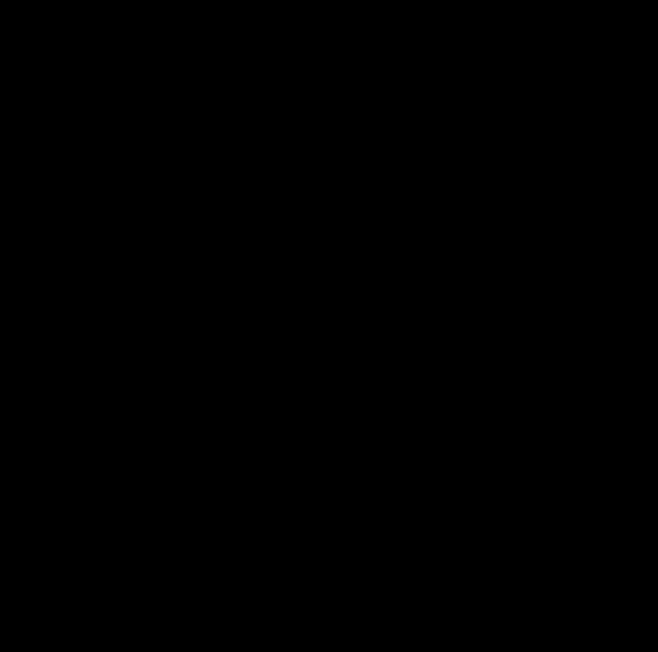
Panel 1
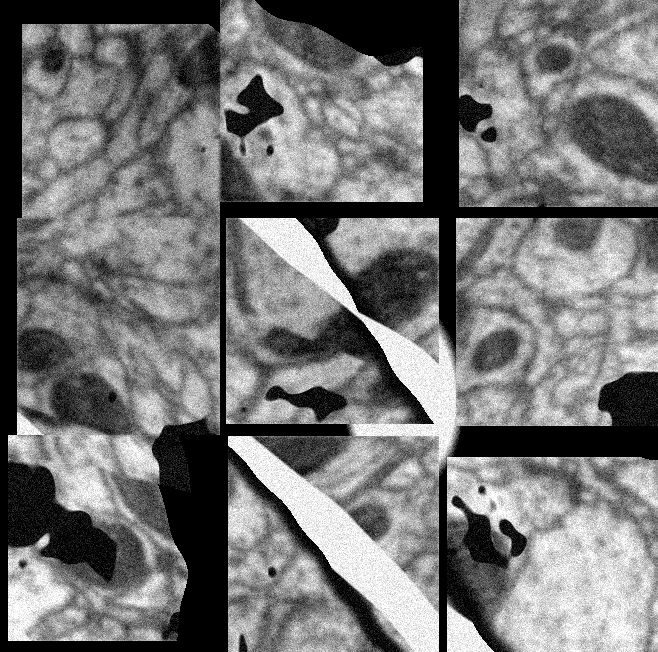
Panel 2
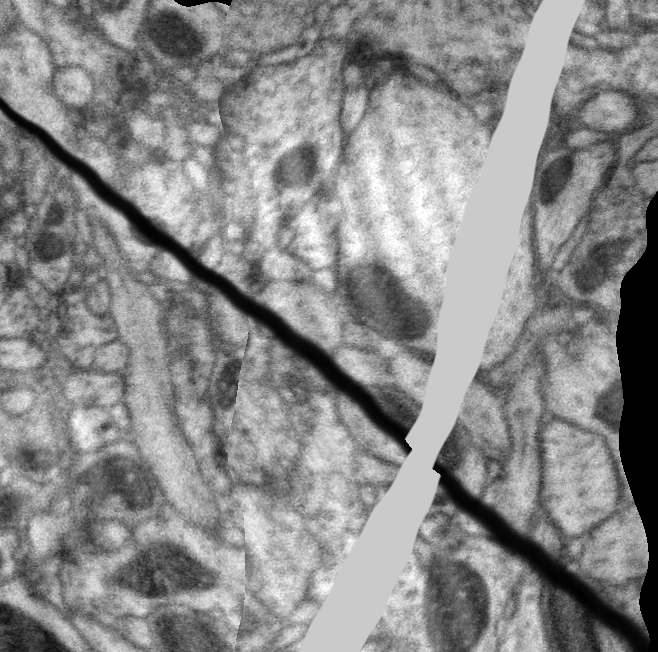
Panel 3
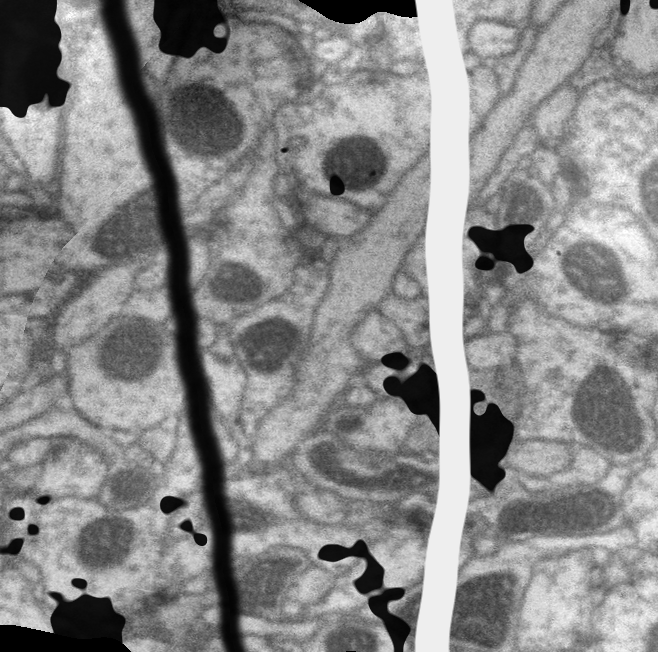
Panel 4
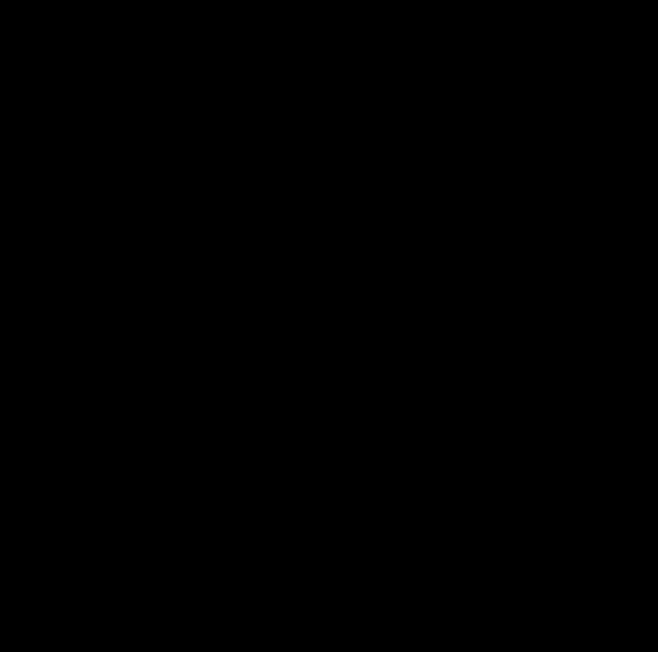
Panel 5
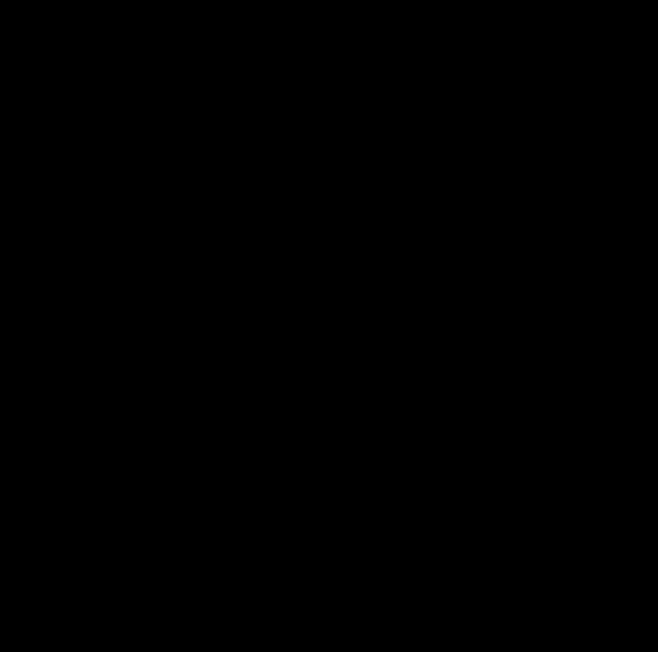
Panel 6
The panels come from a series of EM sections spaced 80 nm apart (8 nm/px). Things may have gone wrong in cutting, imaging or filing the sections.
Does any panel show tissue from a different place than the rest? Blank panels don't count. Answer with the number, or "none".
none

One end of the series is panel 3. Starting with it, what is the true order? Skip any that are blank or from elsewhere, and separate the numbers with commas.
3, 4, 2

